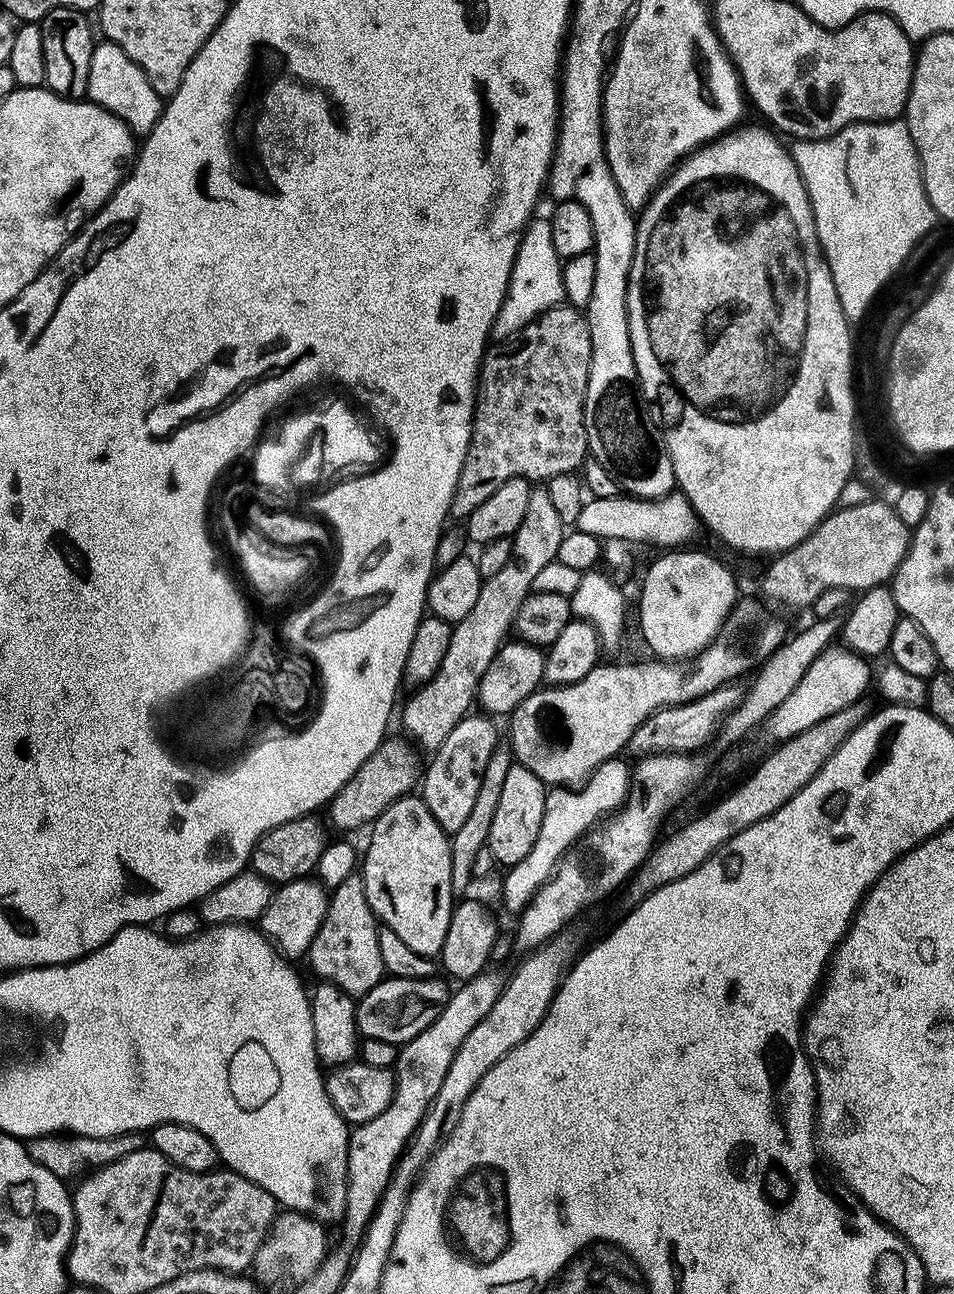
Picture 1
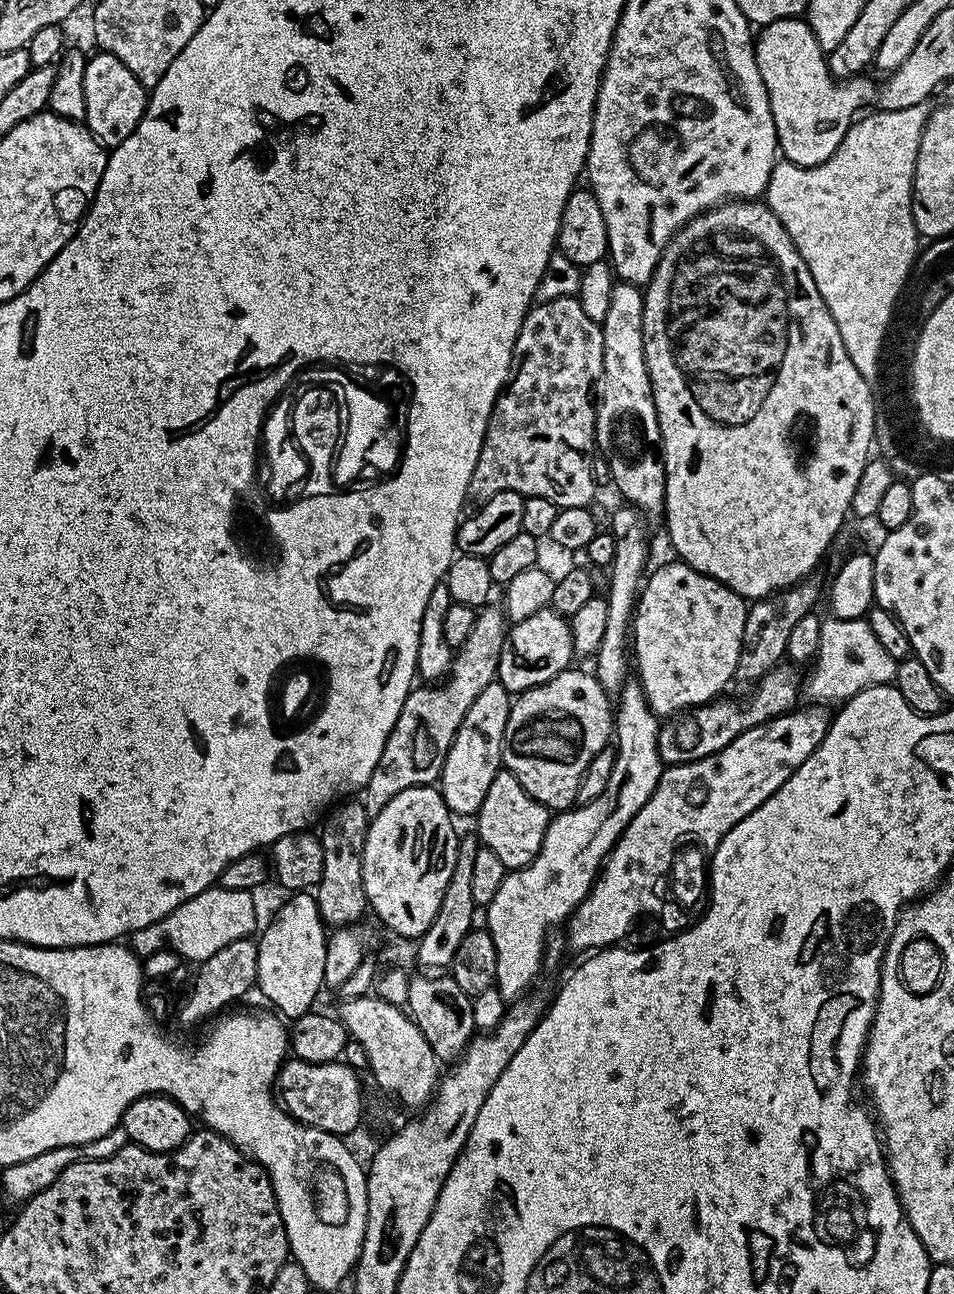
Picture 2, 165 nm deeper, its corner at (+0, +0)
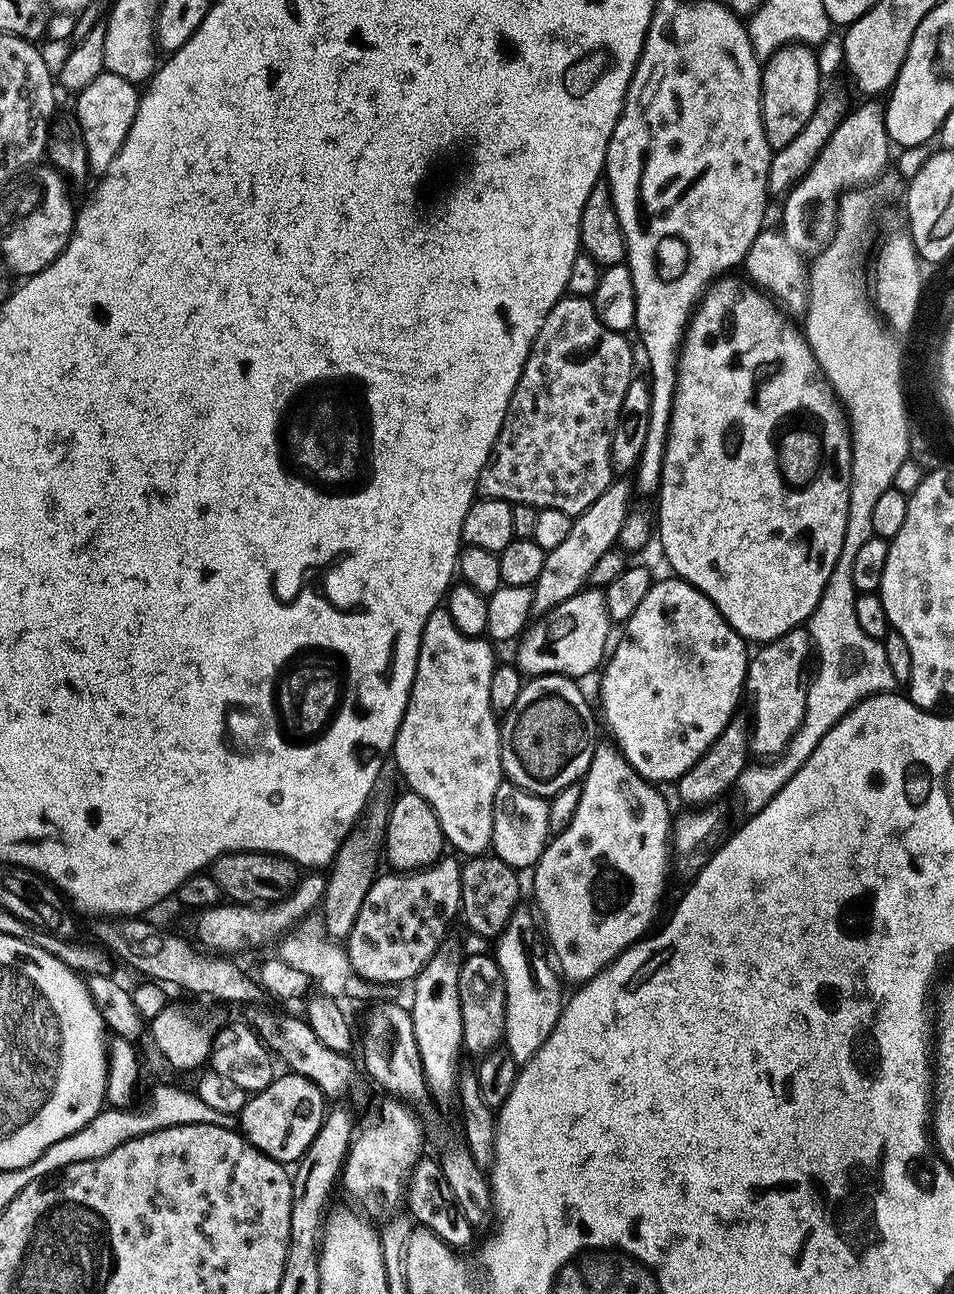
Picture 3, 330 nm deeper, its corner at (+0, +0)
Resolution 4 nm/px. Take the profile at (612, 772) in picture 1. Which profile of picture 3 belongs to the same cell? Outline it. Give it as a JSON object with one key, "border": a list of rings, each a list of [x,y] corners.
{"border":[[[517,906],[512,911],[508,924],[494,940],[494,955],[505,982],[505,1024],[502,1044],[508,1055],[520,1066],[539,1050],[542,1042],[546,1042],[550,1030],[554,1030],[558,1022],[562,1007],[561,977],[550,960],[548,965],[548,960],[544,957],[545,945],[542,943],[542,932],[533,909],[524,907]]]}

